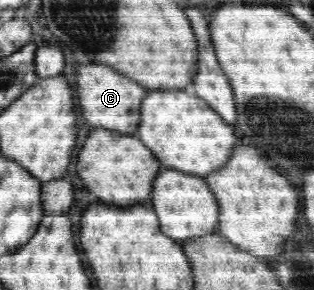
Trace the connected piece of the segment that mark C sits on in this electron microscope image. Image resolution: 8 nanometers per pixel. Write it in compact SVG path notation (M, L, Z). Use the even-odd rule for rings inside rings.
M93 64L93 66L81 66L77 68L77 105L81 106L81 114L85 118L85 124L83 124L83 134L79 136L87 136L91 130L95 128L107 128L107 130L117 130L117 132L125 132L125 134L135 134L140 124L140 108L143 104L143 98L147 96L147 90L133 82L131 78L127 78L125 74L119 74L115 70L111 70L109 66L99 66L99 64Z

